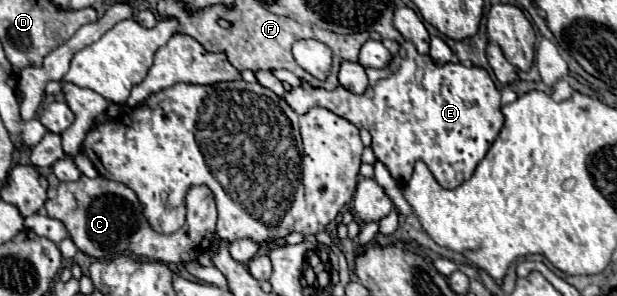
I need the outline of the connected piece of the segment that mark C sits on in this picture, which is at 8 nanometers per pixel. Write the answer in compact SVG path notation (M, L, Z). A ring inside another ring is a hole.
M84 175L78 181L62 181L60 183L58 195L54 199L46 201L46 215L62 221L64 227L68 229L74 245L82 253L86 253L88 257L98 259L98 261L112 261L118 255L132 253L132 255L146 257L150 261L160 261L160 263L182 263L182 261L188 263L210 249L212 239L214 239L214 229L216 229L216 205L214 205L214 197L212 197L210 189L206 189L206 187L190 187L190 203L188 203L188 215L186 215L184 229L178 229L176 233L164 235L164 233L156 233L150 227L148 219L142 213L142 205L140 205L140 201L132 189L128 189L124 183L108 181L104 177L88 179Z

